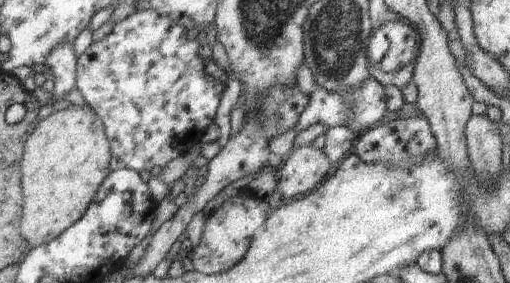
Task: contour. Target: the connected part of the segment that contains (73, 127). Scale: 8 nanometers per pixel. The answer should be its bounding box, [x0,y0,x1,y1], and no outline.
[21,104,112,249]

